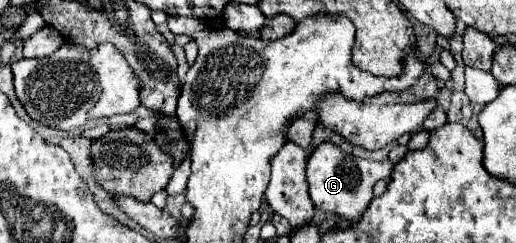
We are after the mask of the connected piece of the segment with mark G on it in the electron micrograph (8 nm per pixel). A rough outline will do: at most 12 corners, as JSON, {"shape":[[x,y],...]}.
{"shape":[[322,143],[308,157],[316,209],[362,219],[392,162]]}

